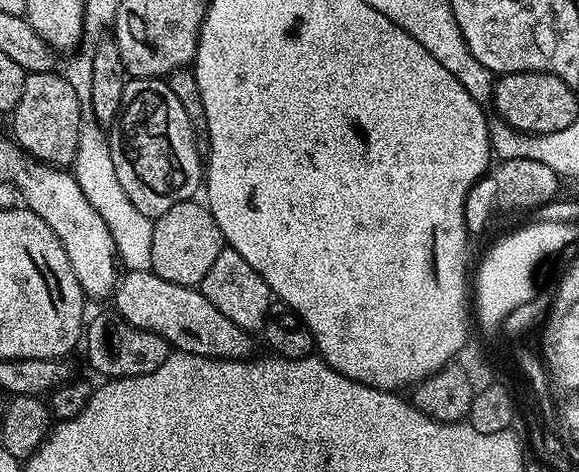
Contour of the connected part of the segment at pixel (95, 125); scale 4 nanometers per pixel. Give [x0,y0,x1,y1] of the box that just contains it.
[65,53,155,270]

